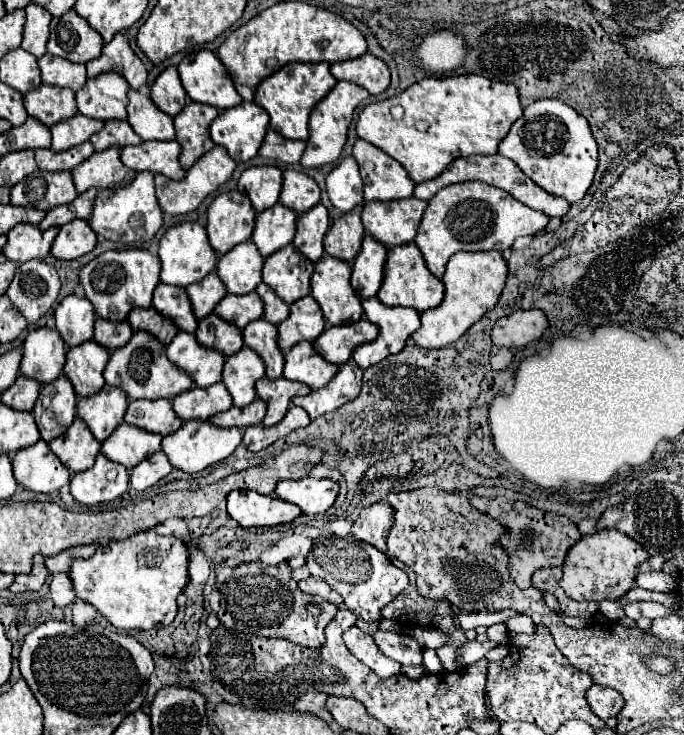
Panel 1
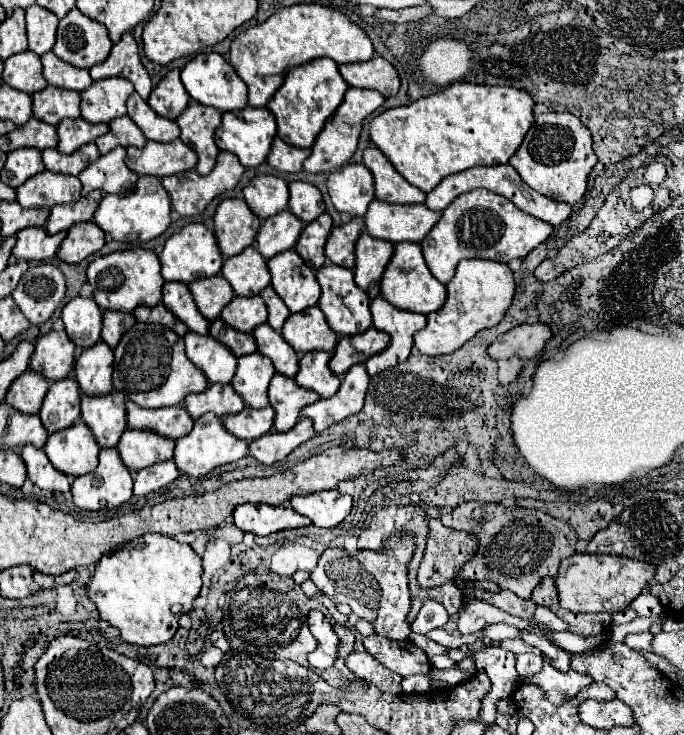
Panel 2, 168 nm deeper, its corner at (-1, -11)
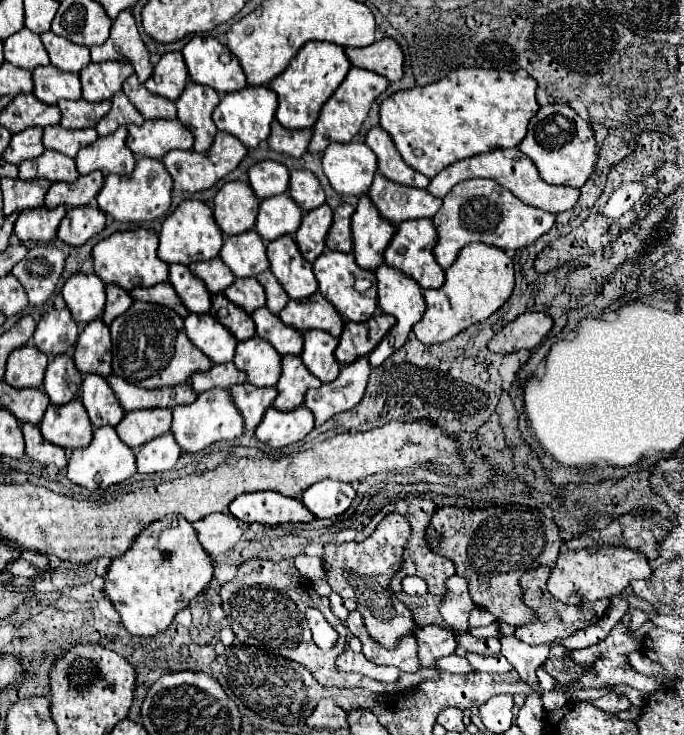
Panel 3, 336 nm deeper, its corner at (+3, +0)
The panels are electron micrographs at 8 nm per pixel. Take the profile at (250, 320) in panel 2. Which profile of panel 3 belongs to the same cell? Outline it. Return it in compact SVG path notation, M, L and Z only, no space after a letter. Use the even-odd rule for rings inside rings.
M255 277L235 279L233 285L225 289L225 295L229 297L229 301L243 307L247 313L253 313L255 309L265 305L265 291Z

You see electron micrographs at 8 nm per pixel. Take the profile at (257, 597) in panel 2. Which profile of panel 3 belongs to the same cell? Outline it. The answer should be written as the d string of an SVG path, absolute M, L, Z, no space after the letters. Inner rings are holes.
M249 559L249 561L245 561L243 565L239 565L237 577L221 587L221 599L223 599L221 605L223 605L223 611L227 615L227 623L243 645L259 647L259 649L277 653L285 659L291 659L291 661L303 665L325 687L343 687L343 689L363 687L363 689L369 689L373 693L401 693L401 691L417 687L424 680L432 679L438 674L436 670L430 668L419 669L417 673L401 673L395 683L385 685L385 683L373 681L369 677L361 677L359 673L337 671L335 659L345 649L347 627L341 623L341 619L337 619L331 613L327 597L317 595L317 591L297 571L297 567L293 565L291 559L287 559L287 561L269 561L269 559ZM307 607L321 609L325 613L327 621L337 631L341 631L341 647L337 645L337 647L331 647L331 649L323 651L313 643L311 631L309 631L307 619L305 619Z

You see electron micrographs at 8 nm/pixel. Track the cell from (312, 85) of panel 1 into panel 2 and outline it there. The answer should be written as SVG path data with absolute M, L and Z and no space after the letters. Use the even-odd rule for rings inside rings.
M329 58L313 60L305 66L293 68L285 76L283 86L267 102L267 110L277 120L277 136L285 144L291 144L291 146L297 146L297 148L311 148L317 134L321 132L325 120L341 104L347 88L349 86L345 84L345 80L341 80L341 74L337 72L337 64Z

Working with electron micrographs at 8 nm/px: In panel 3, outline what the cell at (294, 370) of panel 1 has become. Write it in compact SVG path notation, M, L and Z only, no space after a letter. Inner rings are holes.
M309 329L305 331L303 337L305 337L305 347L301 359L305 367L323 383L331 383L341 371L341 365L335 359L335 349L339 339L321 329Z

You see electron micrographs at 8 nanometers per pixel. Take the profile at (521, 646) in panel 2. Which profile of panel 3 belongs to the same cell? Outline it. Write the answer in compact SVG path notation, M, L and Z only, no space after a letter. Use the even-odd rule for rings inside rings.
M539 567L539 569L527 571L527 573L519 579L525 605L531 607L533 611L537 611L537 623L519 627L519 629L515 631L515 635L517 635L521 641L525 641L525 643L529 643L529 645L533 646L555 641L555 639L559 639L559 637L569 637L569 635L573 635L575 631L585 629L587 625L597 623L599 617L603 617L607 611L607 607L609 607L609 599L601 599L601 601L597 601L597 603L585 603L585 605L579 605L579 607L571 607L571 605L565 605L565 603L557 601L557 599L547 591L549 573L551 573L551 567Z

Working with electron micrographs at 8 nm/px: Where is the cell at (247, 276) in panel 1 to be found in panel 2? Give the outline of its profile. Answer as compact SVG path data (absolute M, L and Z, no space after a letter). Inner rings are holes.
M245 248L245 252L227 258L221 274L231 284L235 296L243 298L257 296L271 282L267 260L255 248Z

